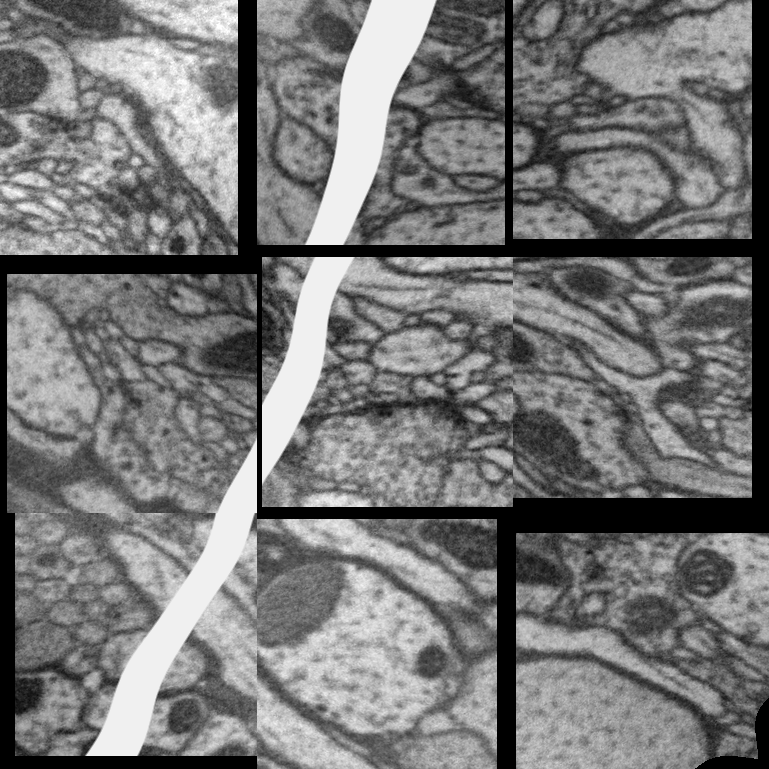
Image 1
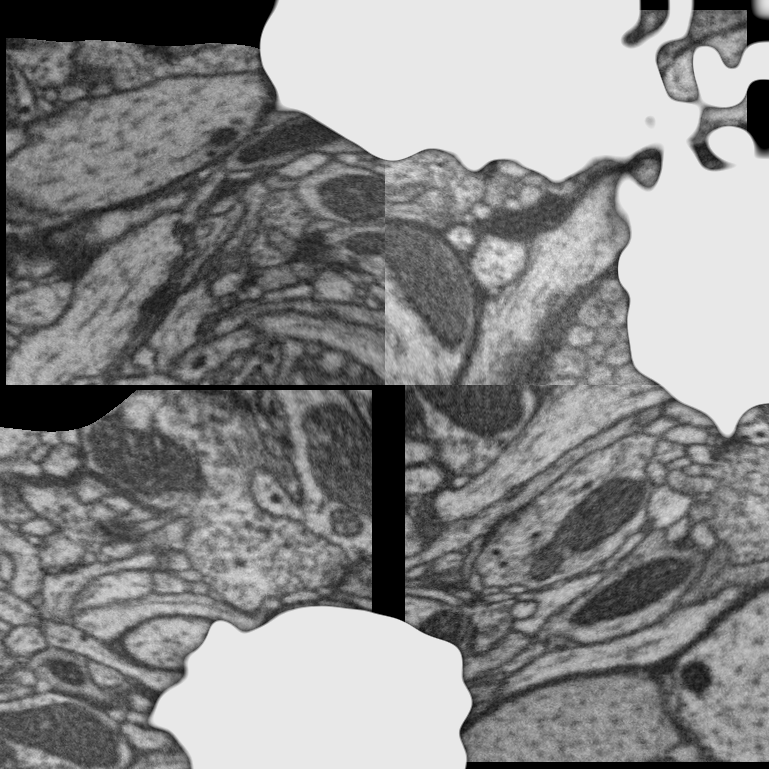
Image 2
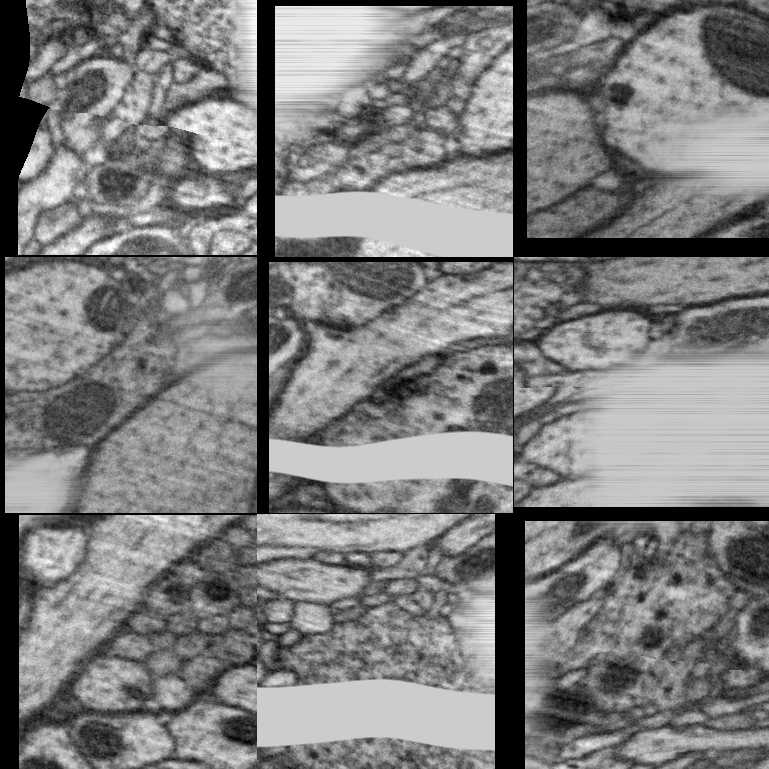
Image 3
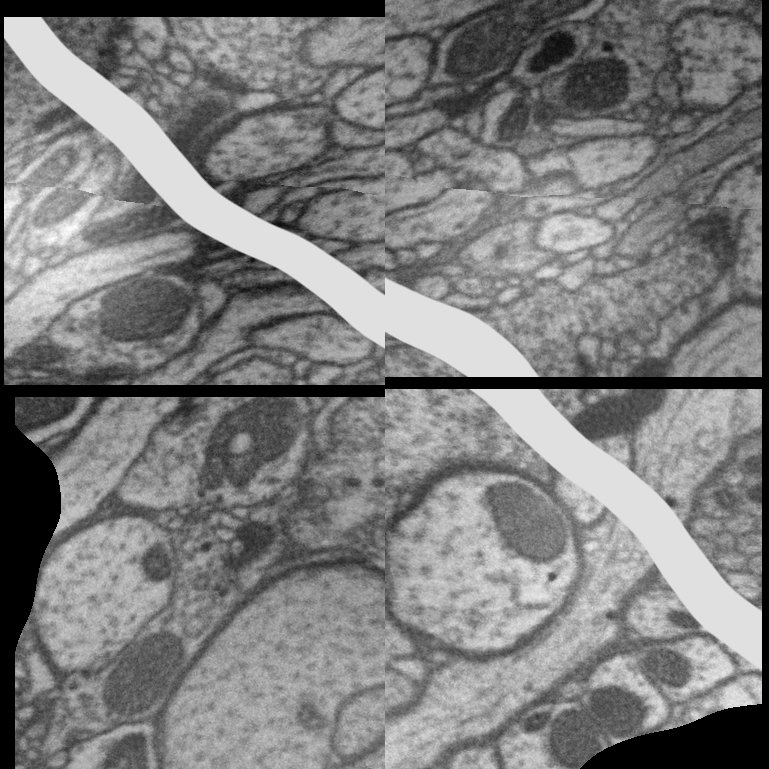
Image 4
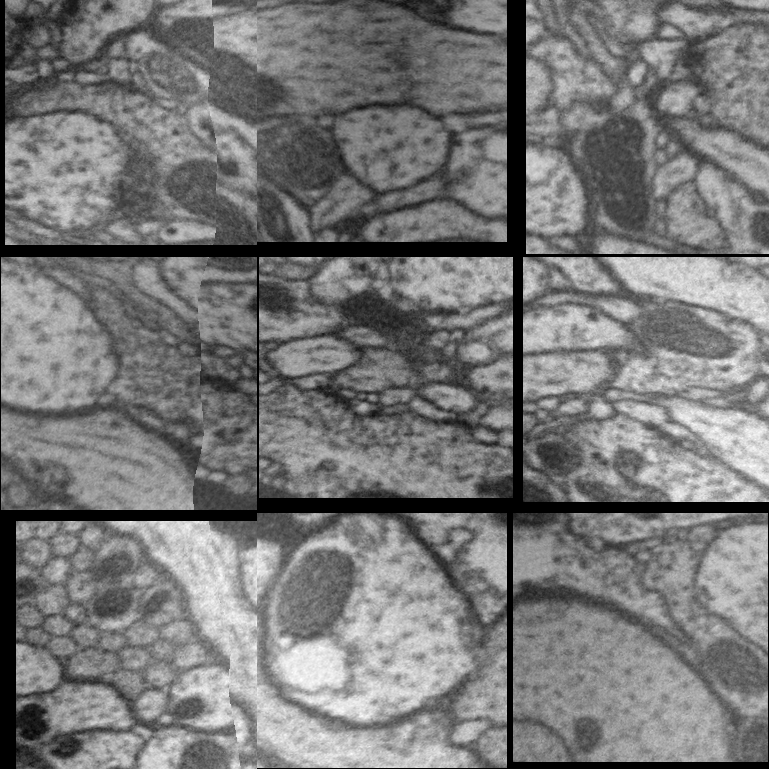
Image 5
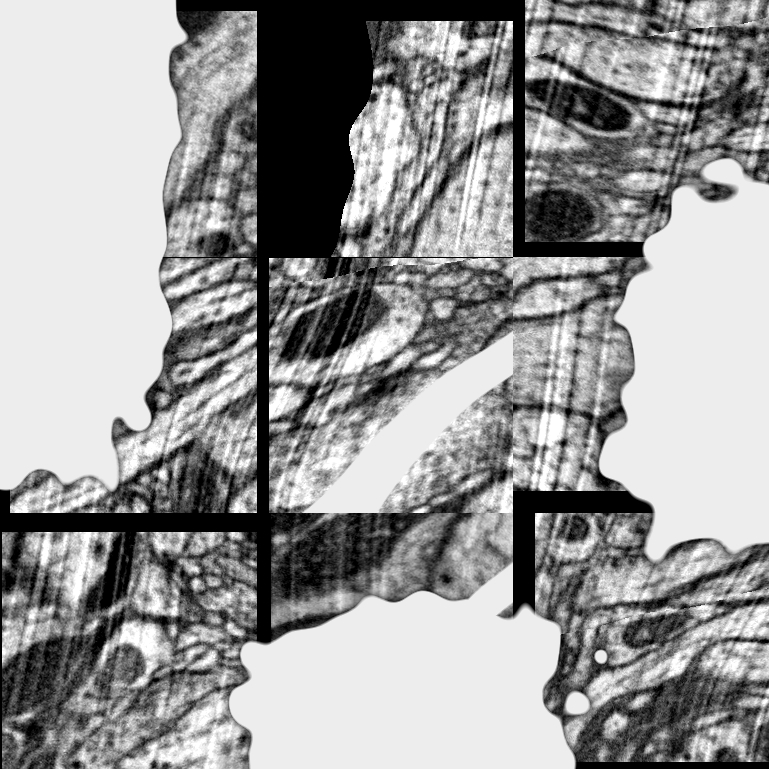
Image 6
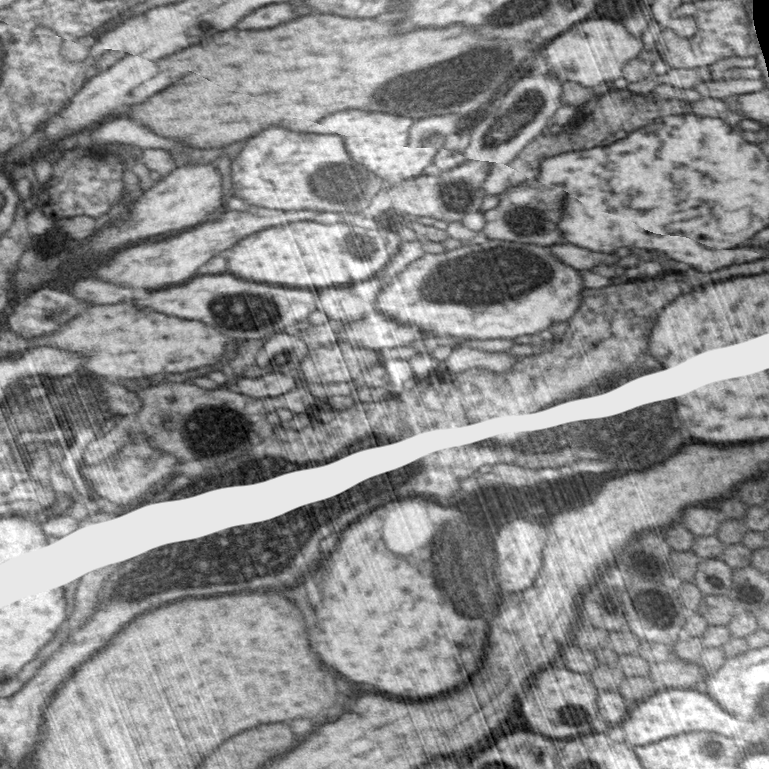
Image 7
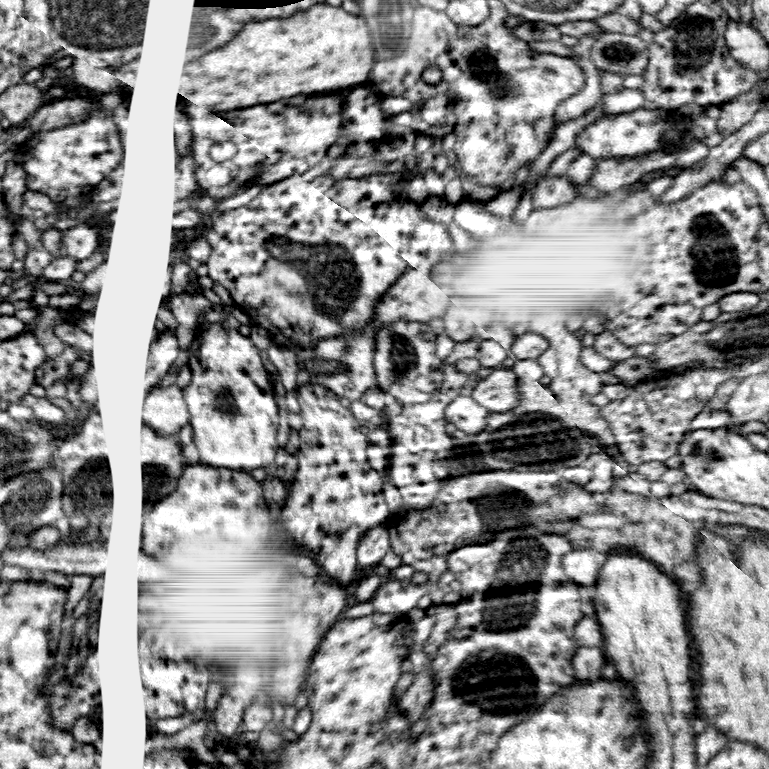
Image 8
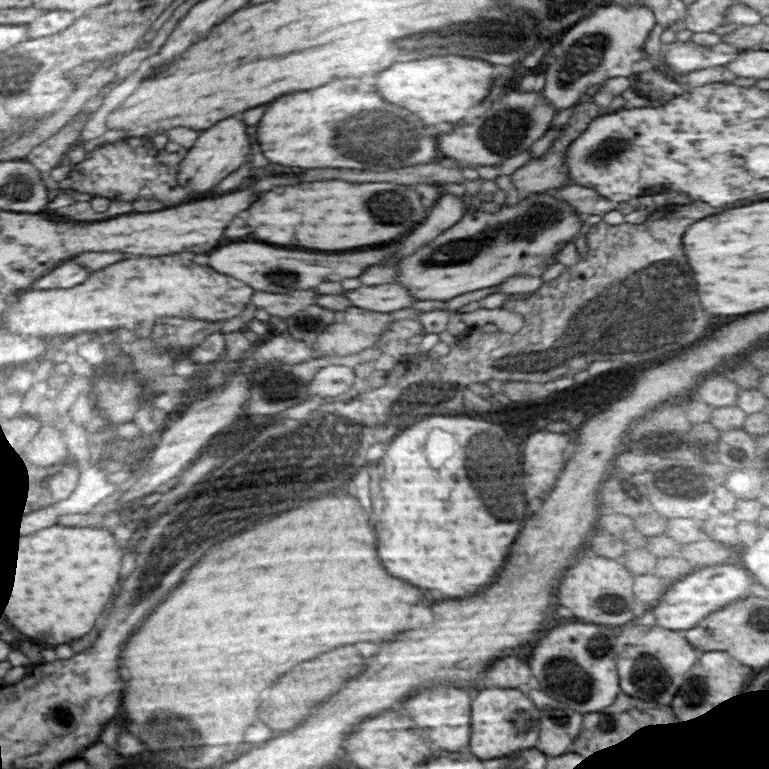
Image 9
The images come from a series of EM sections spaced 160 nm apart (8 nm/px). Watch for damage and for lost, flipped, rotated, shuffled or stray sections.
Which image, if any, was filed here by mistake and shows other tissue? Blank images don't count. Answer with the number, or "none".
8

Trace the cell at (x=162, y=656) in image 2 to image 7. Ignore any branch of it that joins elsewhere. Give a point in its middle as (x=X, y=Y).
(x=287, y=171)

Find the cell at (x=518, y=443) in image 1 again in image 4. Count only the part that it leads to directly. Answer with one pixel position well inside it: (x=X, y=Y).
(x=243, y=439)

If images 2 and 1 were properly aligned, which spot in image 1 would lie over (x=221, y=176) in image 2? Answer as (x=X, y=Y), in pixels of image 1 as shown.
(x=146, y=45)

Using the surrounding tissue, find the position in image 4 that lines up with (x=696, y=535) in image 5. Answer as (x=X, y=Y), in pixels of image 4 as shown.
(x=166, y=519)

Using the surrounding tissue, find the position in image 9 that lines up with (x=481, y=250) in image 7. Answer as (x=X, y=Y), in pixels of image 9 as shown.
(x=525, y=200)

